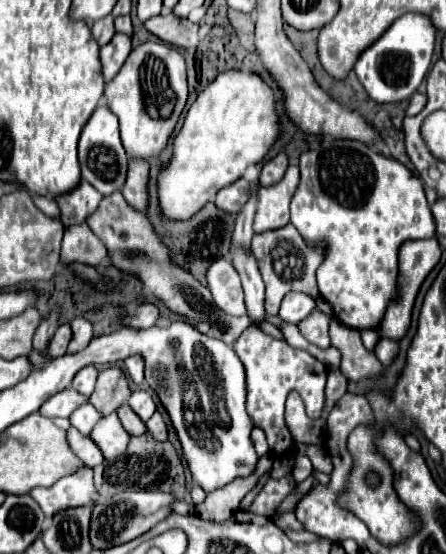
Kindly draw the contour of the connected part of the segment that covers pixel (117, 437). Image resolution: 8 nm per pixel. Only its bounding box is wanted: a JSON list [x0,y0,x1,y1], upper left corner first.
[89,414,129,460]

